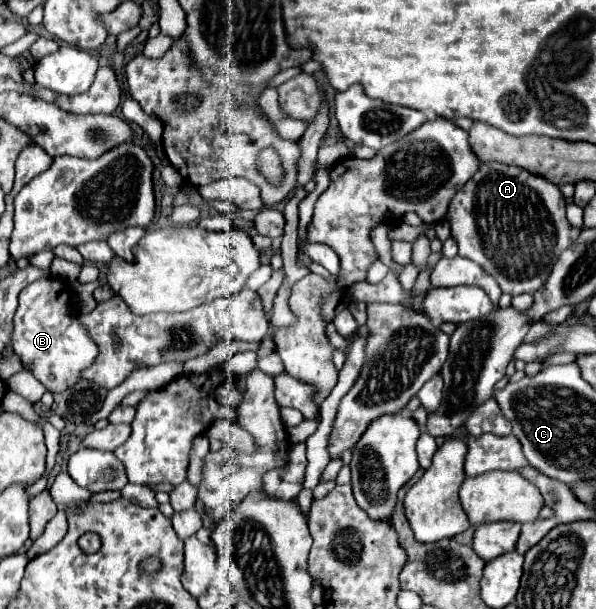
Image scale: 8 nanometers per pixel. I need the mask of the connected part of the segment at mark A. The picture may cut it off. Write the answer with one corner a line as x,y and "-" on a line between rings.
480,163
470,181
452,197
446,213
450,237
466,257
490,273
504,293
534,293
578,231
566,221
566,201
552,181
504,163

